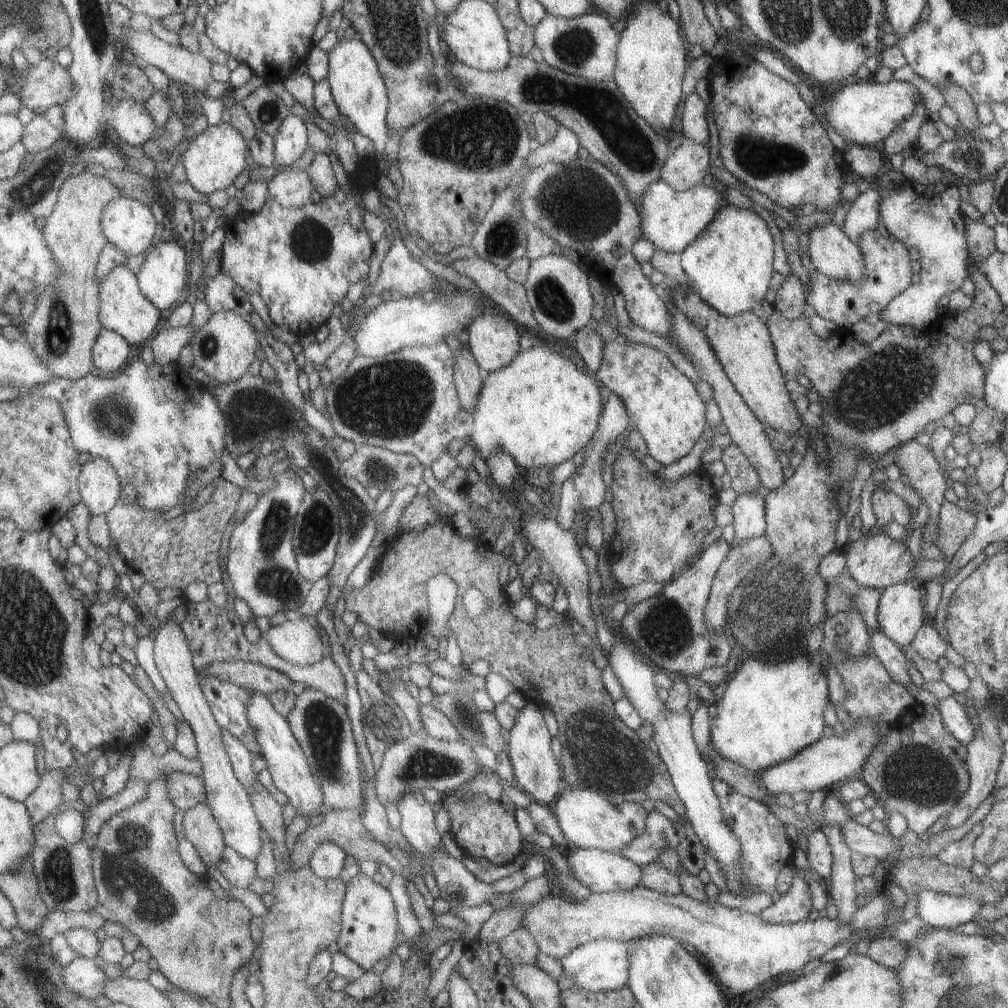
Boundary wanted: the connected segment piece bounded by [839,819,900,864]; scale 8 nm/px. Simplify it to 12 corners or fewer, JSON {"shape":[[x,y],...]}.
{"shape":[[852,819],[839,828],[851,853],[885,864],[897,859],[900,840],[871,832]]}

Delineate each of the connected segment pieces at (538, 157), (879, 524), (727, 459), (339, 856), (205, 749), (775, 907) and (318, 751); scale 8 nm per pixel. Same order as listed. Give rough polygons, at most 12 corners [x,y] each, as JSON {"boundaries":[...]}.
{"boundaries":[[[560,127],[550,142],[527,158],[527,169],[548,161],[570,162],[579,144],[571,130]],[[877,487],[871,494],[873,531],[895,522],[902,527],[912,516],[893,492]],[[735,444],[719,460],[736,495],[759,488],[757,472]],[[324,843],[308,865],[323,879],[338,879],[349,857]],[[181,626],[154,661],[198,744],[207,805],[226,846],[257,860],[261,828],[203,693]],[[794,868],[791,885],[759,912],[771,925],[791,925],[811,910],[808,885]],[[306,687],[288,717],[324,795],[360,809],[362,766],[343,701]]]}

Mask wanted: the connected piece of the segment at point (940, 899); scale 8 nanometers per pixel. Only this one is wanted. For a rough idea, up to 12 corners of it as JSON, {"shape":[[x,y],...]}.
{"shape":[[928,889],[914,895],[915,917],[929,927],[956,928],[982,906],[969,896]]}

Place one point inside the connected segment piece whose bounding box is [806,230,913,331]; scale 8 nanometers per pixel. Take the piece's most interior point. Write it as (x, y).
(887, 273)

